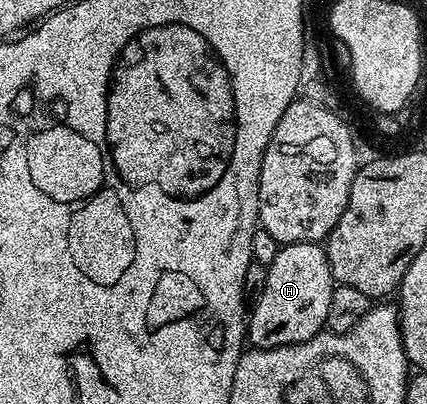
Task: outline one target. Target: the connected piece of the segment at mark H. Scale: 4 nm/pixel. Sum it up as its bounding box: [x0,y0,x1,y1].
[245,244,331,348]

